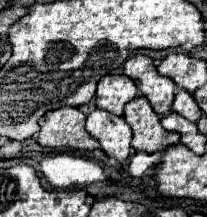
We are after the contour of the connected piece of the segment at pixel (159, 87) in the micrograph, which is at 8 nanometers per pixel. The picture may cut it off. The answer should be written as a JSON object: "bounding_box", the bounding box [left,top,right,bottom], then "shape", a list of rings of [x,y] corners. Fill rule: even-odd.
{"bounding_box":[123,55,175,117],"shape":[[[133,55],[125,61],[123,73],[131,77],[141,91],[143,97],[149,99],[153,111],[159,117],[165,117],[171,111],[173,97],[175,97],[175,83],[169,77],[157,73],[153,59],[147,55]]]}

